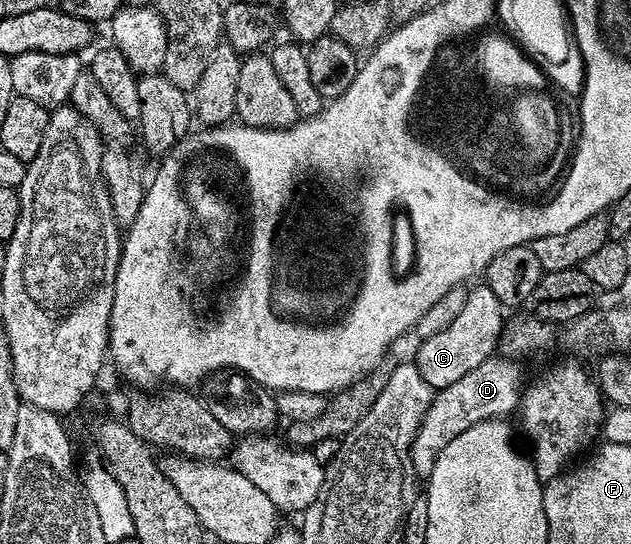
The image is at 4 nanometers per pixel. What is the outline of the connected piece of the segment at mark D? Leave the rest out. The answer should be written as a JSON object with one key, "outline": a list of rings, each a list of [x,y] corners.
{"outline":[[[504,356],[489,358],[461,379],[435,393],[410,449],[414,473],[419,479],[429,479],[440,452],[444,452],[444,448],[448,448],[448,444],[452,444],[460,432],[468,432],[473,424],[505,417],[506,413],[513,413],[517,409],[524,381],[519,366],[514,362],[517,361]]]}

